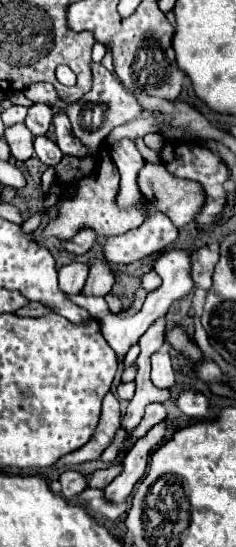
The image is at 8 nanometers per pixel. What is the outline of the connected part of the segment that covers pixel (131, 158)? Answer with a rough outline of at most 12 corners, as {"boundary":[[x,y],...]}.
{"boundary":[[131,139],[113,141],[109,155],[121,173],[117,203],[143,203],[137,173],[145,159]]}

